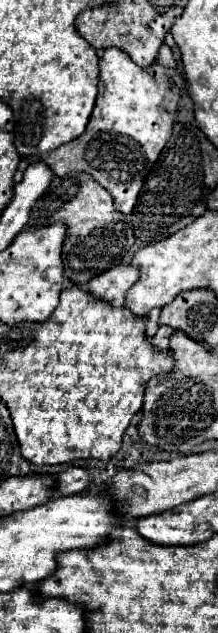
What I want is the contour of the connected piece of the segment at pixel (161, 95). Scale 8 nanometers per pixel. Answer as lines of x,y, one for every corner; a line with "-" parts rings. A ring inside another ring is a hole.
104,50
100,58
98,98
90,122
82,136
46,156
48,166
56,176
64,176
68,172
92,174
114,196
116,210
132,216
142,184
172,136
184,88
186,78
178,68
168,68
158,62
150,68
140,68
124,50

